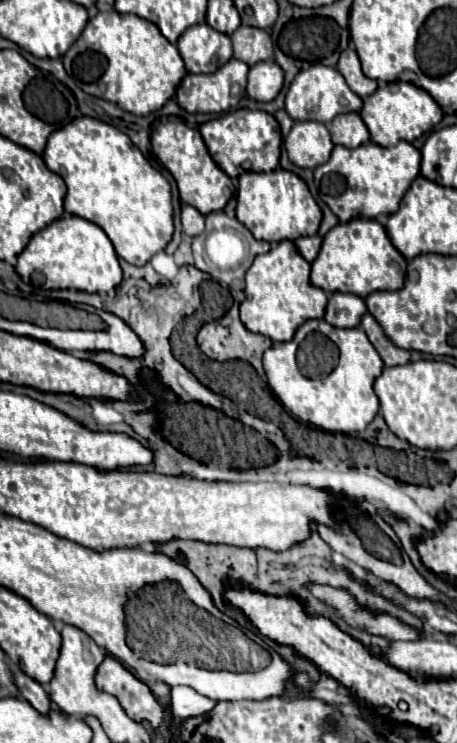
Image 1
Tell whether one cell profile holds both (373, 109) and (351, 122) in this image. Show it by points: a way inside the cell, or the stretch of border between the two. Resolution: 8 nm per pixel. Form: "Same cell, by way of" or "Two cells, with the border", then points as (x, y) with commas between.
Two cells, with the border (359, 112), (360, 117), (362, 117), (362, 121), (364, 121), (366, 127), (368, 127), (371, 140)

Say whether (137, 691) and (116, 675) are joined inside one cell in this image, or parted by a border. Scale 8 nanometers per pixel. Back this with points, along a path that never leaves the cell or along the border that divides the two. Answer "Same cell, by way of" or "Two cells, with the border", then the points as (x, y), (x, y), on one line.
Same cell, by way of (132, 685)

